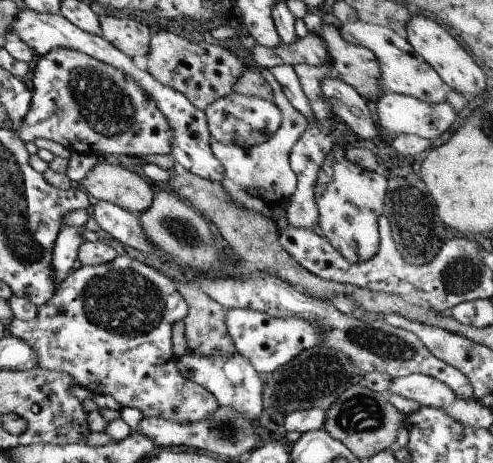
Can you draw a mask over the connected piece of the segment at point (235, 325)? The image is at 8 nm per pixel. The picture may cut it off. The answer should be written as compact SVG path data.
M227 309L224 312L225 327L233 340L235 352L243 356L261 376L286 364L302 349L320 345L323 338L318 323L301 318L272 318L267 314L246 309Z

